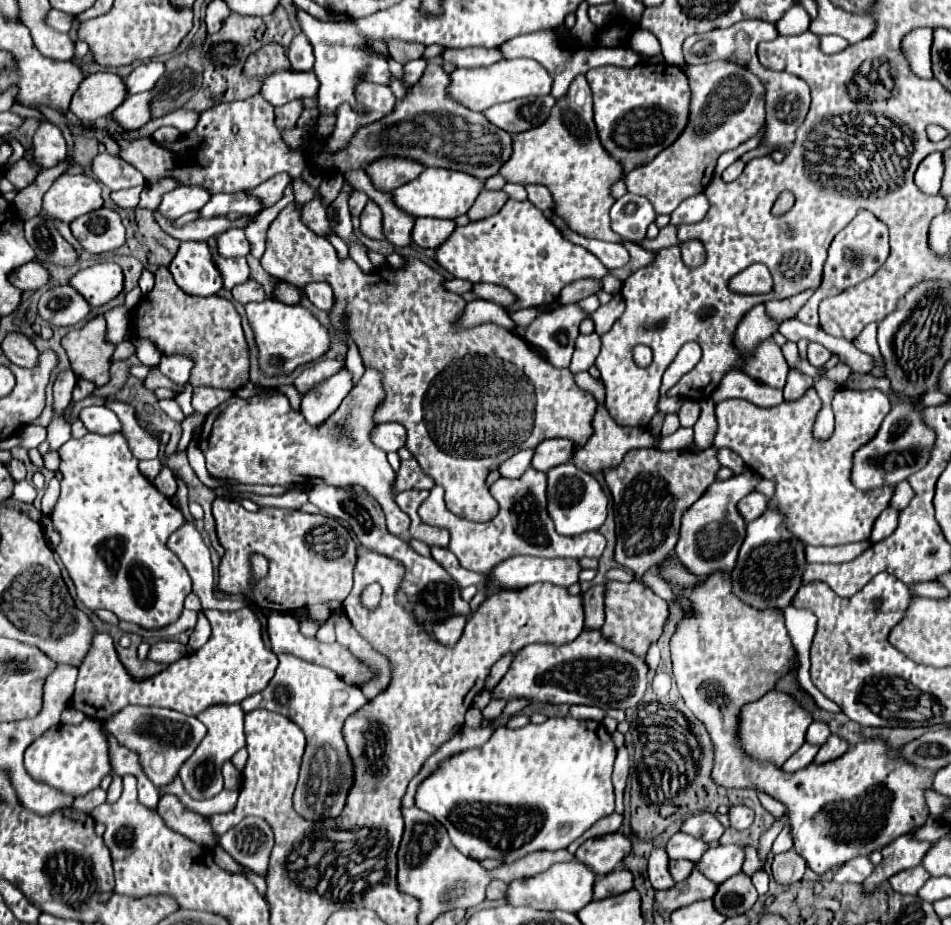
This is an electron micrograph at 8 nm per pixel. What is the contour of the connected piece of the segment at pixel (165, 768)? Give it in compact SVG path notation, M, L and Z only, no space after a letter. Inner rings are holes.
M124 707L122 711L118 711L118 715L114 715L114 719L106 721L106 729L118 739L118 743L138 755L146 777L158 789L174 781L184 762L196 751L196 747L206 735L206 727L196 717L188 717L180 711L160 707Z

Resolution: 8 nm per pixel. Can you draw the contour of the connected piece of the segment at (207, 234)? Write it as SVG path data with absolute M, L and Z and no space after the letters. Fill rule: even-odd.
M156 213L156 221L160 223L160 227L164 231L168 231L172 237L180 239L180 241L208 241L210 237L216 237L228 229L244 229L246 225L250 225L252 221L256 219L256 215L244 215L244 217L238 217L238 219L226 219L226 217L217 217L210 220L197 219L184 225L184 227L178 227L171 224L170 219Z

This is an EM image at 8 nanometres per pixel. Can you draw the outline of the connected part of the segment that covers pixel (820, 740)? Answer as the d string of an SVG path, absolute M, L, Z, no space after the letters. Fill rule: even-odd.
M812 723L810 727L808 727L808 733L806 733L806 741L810 743L810 745L824 745L826 743L826 739L830 737L830 729L828 729L828 725L824 725L824 723Z

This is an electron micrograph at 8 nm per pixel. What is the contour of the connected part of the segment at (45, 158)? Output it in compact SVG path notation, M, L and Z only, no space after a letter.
M42 121L40 135L34 135L34 151L36 151L34 161L42 169L60 163L68 153L68 147L64 143L66 141L62 137L62 131L58 127L54 127L54 123Z

